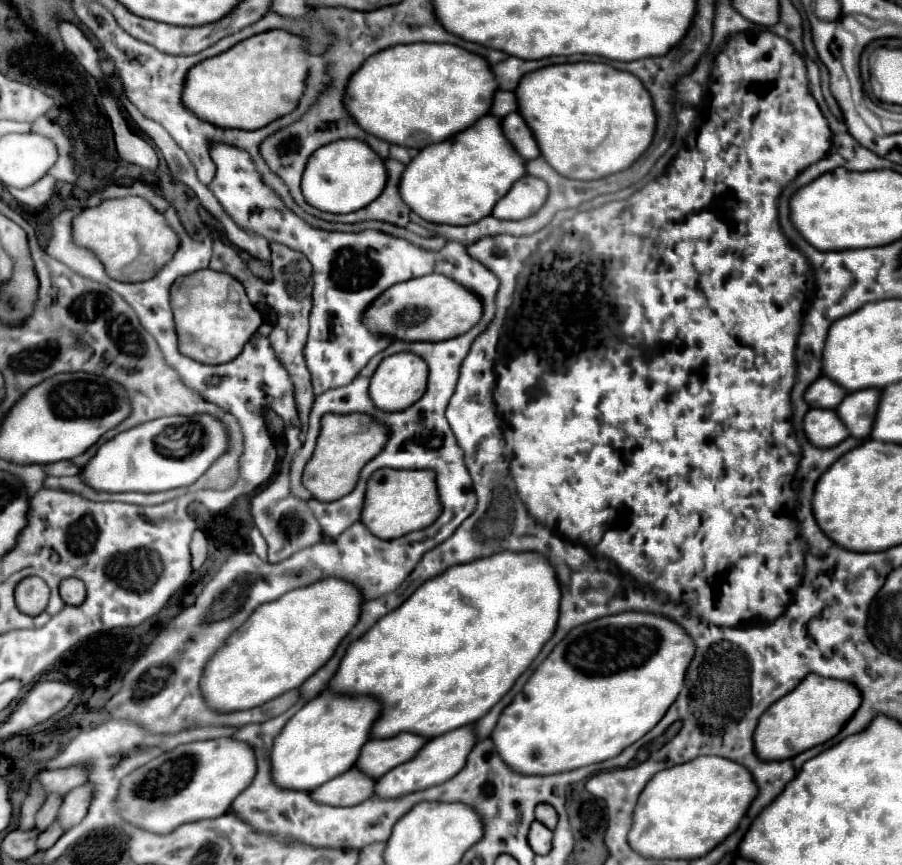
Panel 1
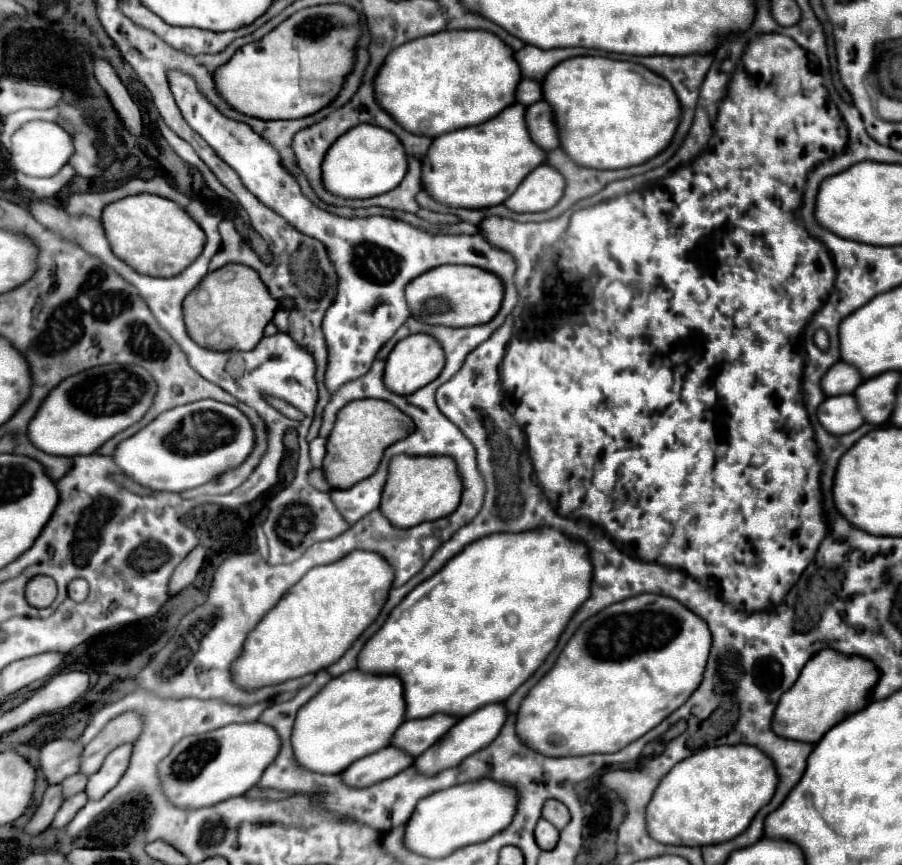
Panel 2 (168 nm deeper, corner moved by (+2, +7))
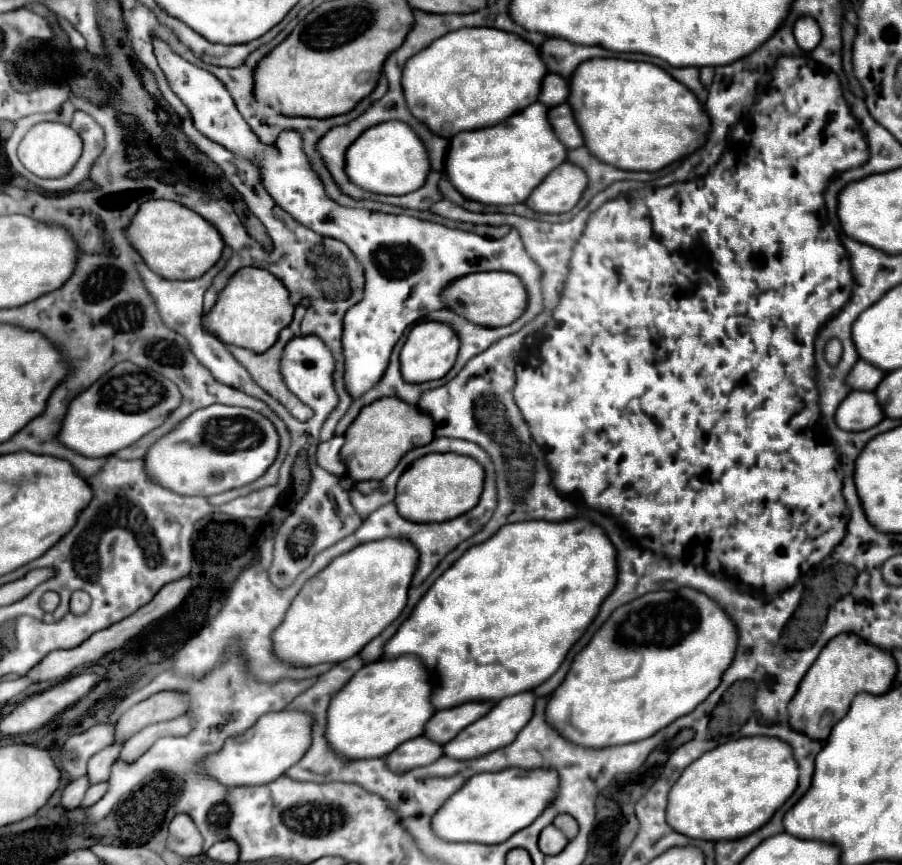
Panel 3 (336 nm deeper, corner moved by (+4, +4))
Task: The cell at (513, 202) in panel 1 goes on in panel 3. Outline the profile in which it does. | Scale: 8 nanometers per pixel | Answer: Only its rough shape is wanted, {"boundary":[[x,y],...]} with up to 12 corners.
{"boundary":[[564,161],[528,195],[536,213],[566,213],[584,187]]}

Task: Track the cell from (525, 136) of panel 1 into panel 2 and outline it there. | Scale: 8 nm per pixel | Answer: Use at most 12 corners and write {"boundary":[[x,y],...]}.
{"boundary":[[540,100],[526,110],[532,140],[544,150],[560,146],[554,110]]}

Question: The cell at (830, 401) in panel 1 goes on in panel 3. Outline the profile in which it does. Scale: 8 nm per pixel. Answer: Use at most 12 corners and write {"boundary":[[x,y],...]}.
{"boundary":[[862,359],[850,369],[846,385],[874,391],[884,375]]}

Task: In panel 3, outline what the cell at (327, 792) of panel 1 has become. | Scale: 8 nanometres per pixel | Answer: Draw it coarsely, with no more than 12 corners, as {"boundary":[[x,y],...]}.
{"boundary":[[426,737],[402,743],[386,757],[396,773],[434,763],[442,745]]}

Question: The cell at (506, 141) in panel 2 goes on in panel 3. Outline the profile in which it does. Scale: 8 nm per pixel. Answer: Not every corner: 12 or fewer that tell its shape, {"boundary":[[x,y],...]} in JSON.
{"boundary":[[532,103],[454,135],[450,185],[484,205],[526,201],[568,153]]}

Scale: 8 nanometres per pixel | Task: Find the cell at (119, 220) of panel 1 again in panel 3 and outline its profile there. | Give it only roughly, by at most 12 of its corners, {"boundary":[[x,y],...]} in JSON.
{"boundary":[[164,199],[142,203],[126,237],[164,279],[196,279],[224,241]]}

